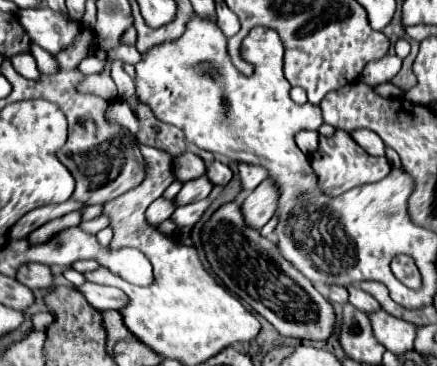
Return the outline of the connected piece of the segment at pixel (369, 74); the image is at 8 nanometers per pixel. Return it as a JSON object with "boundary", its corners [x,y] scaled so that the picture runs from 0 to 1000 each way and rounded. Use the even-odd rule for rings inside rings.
{"boundary":[[[881,150],[872,161],[854,161],[835,178],[835,189],[826,194],[822,216],[849,238],[863,238],[872,227],[895,221],[918,189],[918,161],[908,150]]]}

